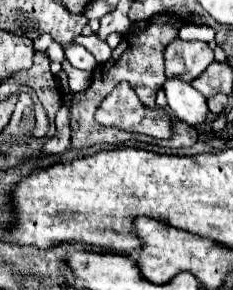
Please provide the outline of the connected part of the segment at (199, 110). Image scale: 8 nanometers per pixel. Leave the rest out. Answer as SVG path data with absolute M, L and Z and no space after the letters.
M168 78L164 82L164 92L168 98L168 108L172 110L174 118L186 120L192 126L200 126L206 120L206 98L198 90L194 90L192 84L178 78Z

